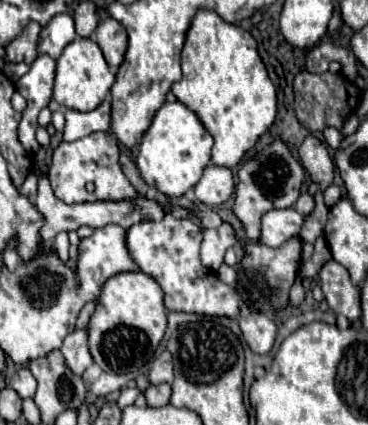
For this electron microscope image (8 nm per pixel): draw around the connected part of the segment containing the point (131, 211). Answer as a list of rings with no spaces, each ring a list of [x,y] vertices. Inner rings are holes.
[[[40,147],[36,152],[36,161],[42,169],[42,177],[40,177],[40,187],[38,187],[38,197],[36,197],[36,209],[44,215],[44,227],[40,229],[40,235],[46,243],[52,243],[52,239],[60,233],[60,231],[76,231],[78,227],[82,225],[88,225],[92,229],[98,229],[98,227],[106,227],[108,223],[116,223],[124,229],[132,227],[134,223],[140,223],[140,221],[146,221],[146,219],[162,219],[162,215],[166,215],[168,211],[158,203],[158,201],[152,201],[152,199],[146,199],[142,195],[134,197],[134,199],[122,199],[122,201],[94,201],[94,203],[62,203],[54,193],[52,193],[52,187],[48,183],[48,169],[46,169],[46,149]]]

